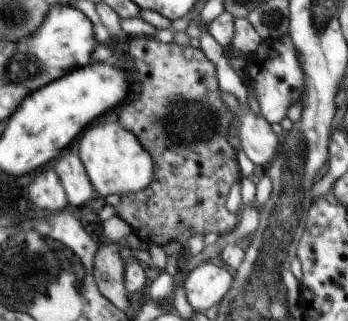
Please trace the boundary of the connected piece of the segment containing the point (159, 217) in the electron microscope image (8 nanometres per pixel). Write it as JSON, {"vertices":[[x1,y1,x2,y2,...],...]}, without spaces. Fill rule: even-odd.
{"vertices":[[145,36,128,38,128,50,134,58,132,98,120,108,118,123,140,140,144,150,152,156,154,178,148,188,121,196,115,212,133,229,140,241,148,246,166,246,173,240,184,244,194,234,231,233,238,224,237,214,226,209,226,198,234,182,241,179,237,150,228,141,233,133,233,114,222,101,216,66,201,49,162,43]]}

